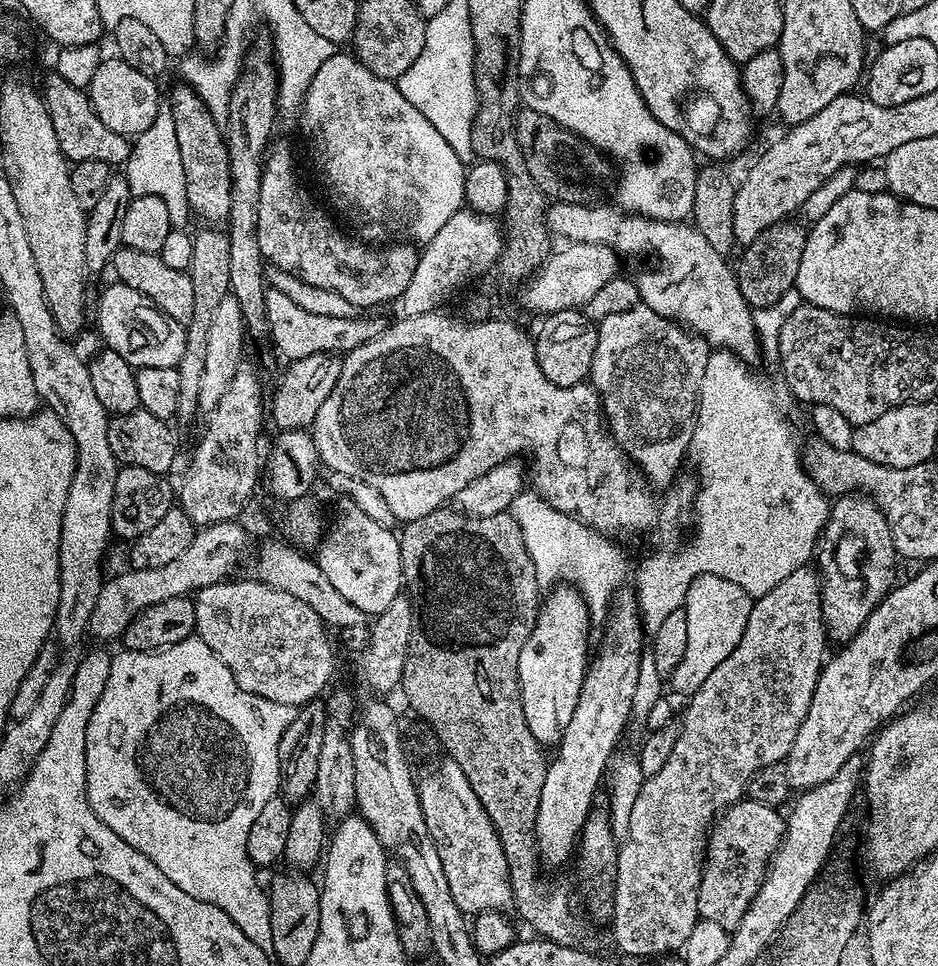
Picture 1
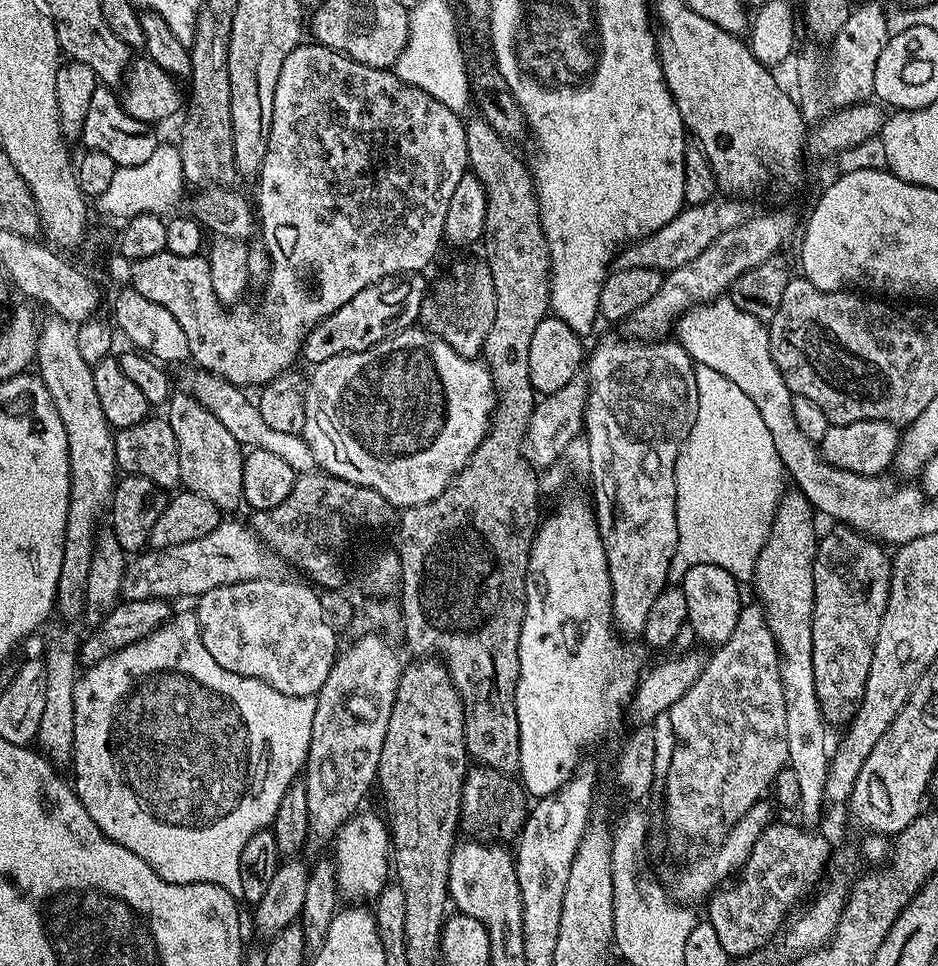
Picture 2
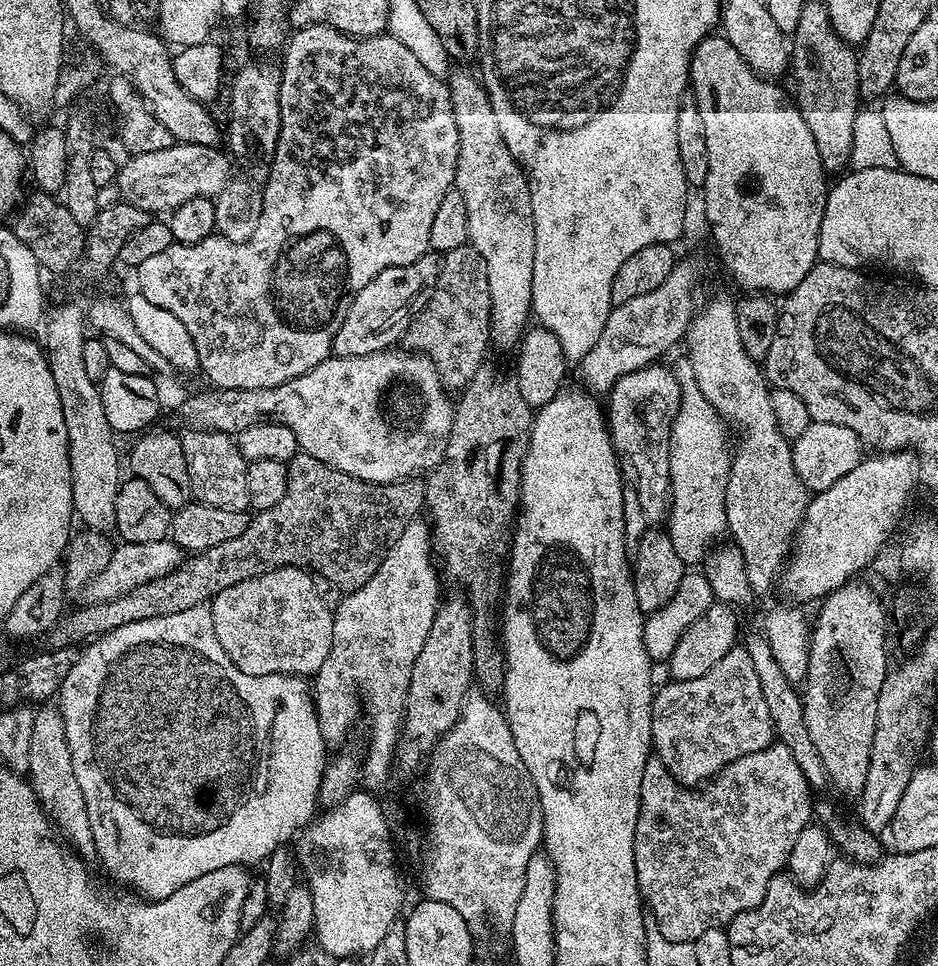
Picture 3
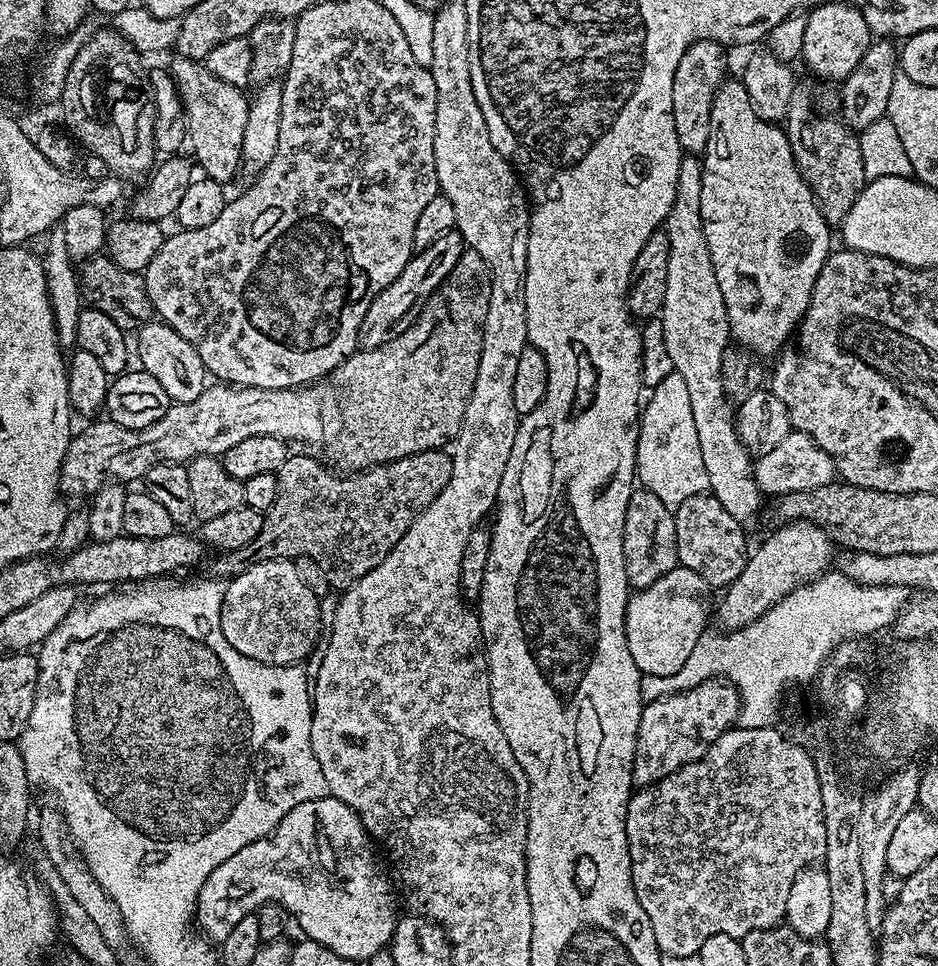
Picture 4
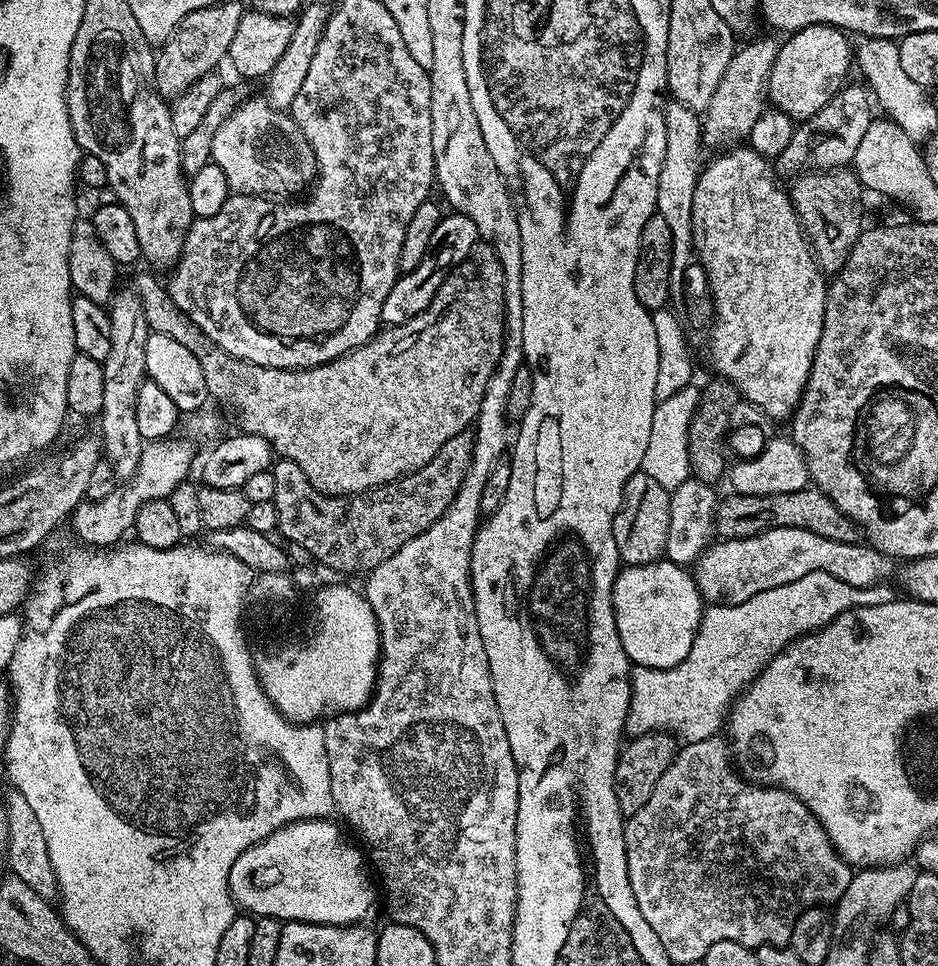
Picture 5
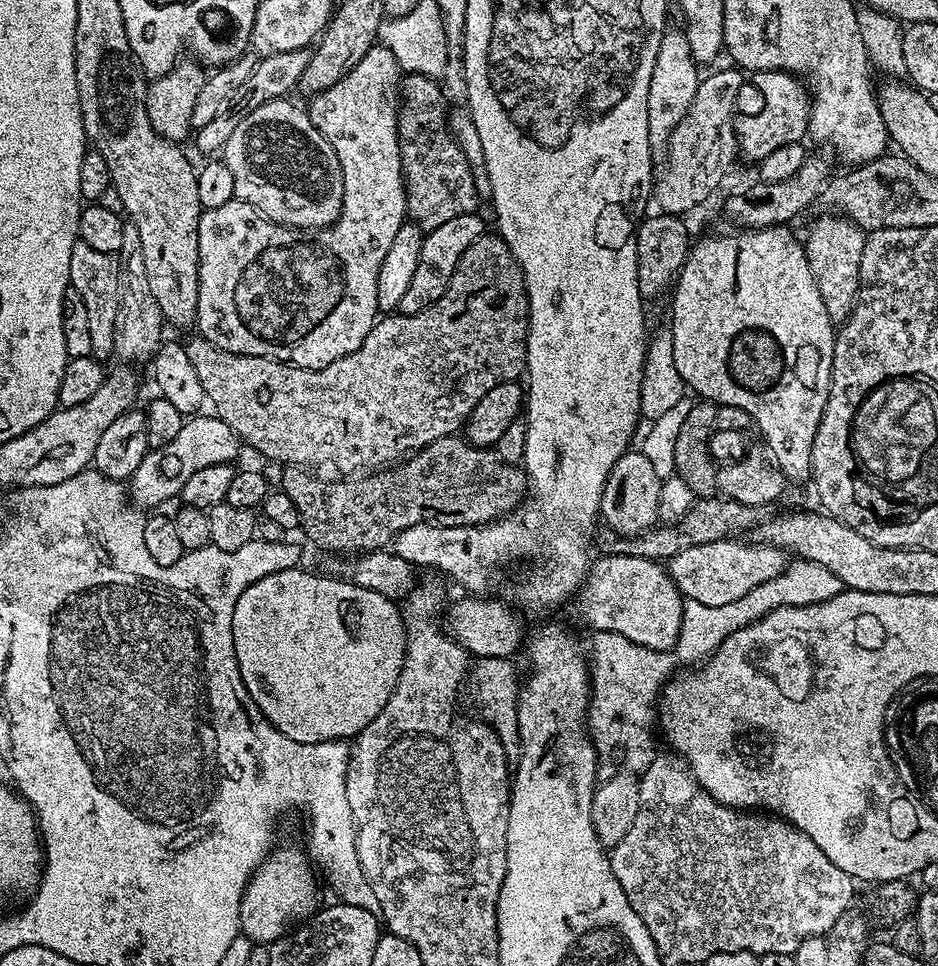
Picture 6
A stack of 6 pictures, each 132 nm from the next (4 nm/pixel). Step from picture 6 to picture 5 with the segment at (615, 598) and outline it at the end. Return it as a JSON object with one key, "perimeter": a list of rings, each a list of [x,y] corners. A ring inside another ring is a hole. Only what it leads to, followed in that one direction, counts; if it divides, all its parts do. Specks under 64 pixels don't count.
{"perimeter":[[[667,558],[652,564],[630,564],[621,567],[612,591],[614,618],[618,626],[618,638],[622,638],[622,650],[626,650],[633,665],[641,668],[673,668],[690,654],[694,638],[702,619],[702,597],[693,573],[685,565],[675,564]]]}

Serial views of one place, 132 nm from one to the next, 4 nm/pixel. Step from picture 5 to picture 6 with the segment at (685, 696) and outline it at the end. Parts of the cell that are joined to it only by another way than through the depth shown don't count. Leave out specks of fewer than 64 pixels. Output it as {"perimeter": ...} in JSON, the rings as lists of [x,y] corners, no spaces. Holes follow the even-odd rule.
{"perimeter":[[[796,558],[777,577],[770,578],[769,581],[756,586],[754,590],[750,590],[736,602],[727,603],[726,606],[704,606],[701,602],[685,599],[680,636],[676,640],[675,649],[671,652],[643,648],[630,642],[630,638],[622,638],[622,634],[595,633],[596,641],[592,644],[592,656],[590,652],[592,699],[588,705],[586,727],[592,737],[592,745],[596,747],[596,766],[599,775],[607,778],[616,772],[639,774],[647,770],[650,762],[654,762],[654,758],[658,755],[658,748],[656,748],[655,738],[652,737],[652,728],[654,732],[654,725],[658,720],[657,704],[665,684],[673,676],[689,666],[696,666],[707,660],[712,653],[718,650],[718,646],[722,646],[722,642],[726,638],[730,638],[730,634],[750,626],[756,620],[761,620],[765,614],[772,612],[775,608],[817,604],[823,600],[834,598],[842,591],[845,591],[844,583],[830,570],[826,570],[826,566],[818,566],[818,562]]]}

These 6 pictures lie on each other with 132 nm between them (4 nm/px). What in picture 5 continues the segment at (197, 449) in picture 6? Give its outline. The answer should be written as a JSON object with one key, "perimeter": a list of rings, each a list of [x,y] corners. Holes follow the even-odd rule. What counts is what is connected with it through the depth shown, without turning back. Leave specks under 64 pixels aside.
{"perimeter":[[[169,438],[167,440],[156,440],[145,443],[142,458],[139,459],[138,469],[135,474],[121,488],[117,488],[107,495],[106,498],[94,501],[81,501],[79,506],[75,508],[70,517],[70,525],[75,534],[81,539],[81,543],[95,548],[109,548],[117,545],[124,537],[126,531],[128,533],[133,529],[136,523],[136,516],[142,504],[146,501],[167,499],[168,496],[177,488],[178,485],[185,483],[189,477],[188,468],[194,458],[194,450],[187,439],[176,440],[177,438]]]}

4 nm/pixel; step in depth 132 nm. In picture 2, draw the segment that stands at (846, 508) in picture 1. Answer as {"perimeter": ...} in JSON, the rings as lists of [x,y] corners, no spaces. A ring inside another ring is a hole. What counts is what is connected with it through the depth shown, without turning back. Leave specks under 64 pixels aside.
{"perimeter":[[[836,526],[833,532],[828,532],[819,537],[818,543],[816,545],[816,557],[814,558],[814,610],[812,611],[812,633],[814,634],[814,690],[818,694],[818,702],[820,703],[820,712],[824,715],[825,721],[829,725],[832,724],[841,724],[841,726],[847,725],[851,720],[852,716],[856,713],[856,707],[860,704],[860,699],[862,698],[862,694],[866,690],[866,674],[870,674],[870,662],[874,658],[874,642],[878,638],[878,626],[882,622],[882,614],[886,610],[886,602],[888,601],[888,595],[890,594],[890,578],[892,577],[892,562],[889,556],[889,553],[884,553],[885,549],[881,547],[877,541],[859,533],[854,528],[850,528],[847,526]]]}

